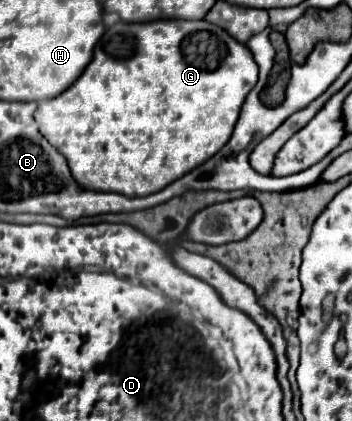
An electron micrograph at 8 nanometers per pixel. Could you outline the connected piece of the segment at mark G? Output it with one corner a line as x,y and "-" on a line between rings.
153,20
153,22
141,22
141,24
117,22
111,28
107,28
103,38
97,42
93,60
89,62
85,72
57,98
39,102
35,110
35,120
39,124
39,132
47,140
51,140
51,146
55,146
67,158
67,164
75,180
83,188
99,190
99,192
117,192
123,196
147,196
147,194
163,190
173,180
201,166
205,160
209,160
213,154
217,154
227,144
227,140
231,138
233,126
239,118
241,104
245,102
247,94
253,90
257,82
257,72
259,70
257,70
251,50
247,50
245,44
239,44
235,38
231,38
223,28
209,24
207,20

